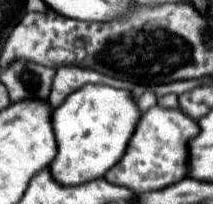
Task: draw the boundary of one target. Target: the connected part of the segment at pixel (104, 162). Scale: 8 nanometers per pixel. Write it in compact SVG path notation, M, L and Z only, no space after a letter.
M85 85L73 91L51 115L53 133L57 139L57 155L49 165L53 181L71 187L103 177L105 171L109 171L123 157L139 117L141 111L137 103L123 89Z

